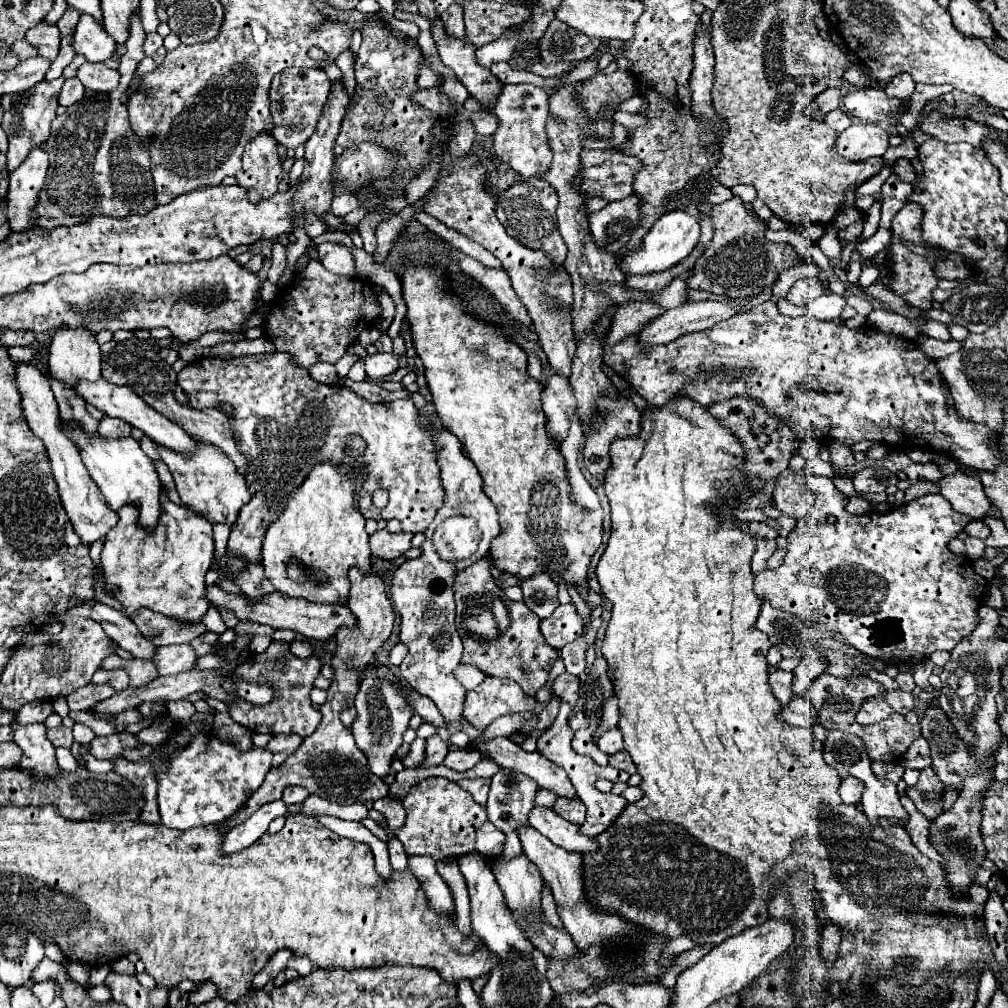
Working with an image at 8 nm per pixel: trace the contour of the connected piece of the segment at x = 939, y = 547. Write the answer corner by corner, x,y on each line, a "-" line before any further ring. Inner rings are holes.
808,477
808,483
816,489
816,503
808,515
796,521
794,531
788,535
782,565
756,575
754,591
760,599
766,597
772,607
792,611
806,623
840,631
852,647
886,663
916,665
938,649
952,651
974,631
980,621
978,607
984,601
988,581
974,571
968,557
954,555
948,549
948,543
964,531
972,517
952,511
950,503
940,493
930,493
906,503
900,511
852,515
846,511
848,497
840,493
828,477
-
828,515
834,515
838,521
830,525
826,521
-
790,603
798,609
790,609

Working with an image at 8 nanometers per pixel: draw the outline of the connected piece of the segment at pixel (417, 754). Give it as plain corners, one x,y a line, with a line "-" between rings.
416,737
414,743
410,745
410,753
408,753
408,759
404,759
402,763
406,767
416,767
422,759
424,759
424,751
426,751
426,739
420,739

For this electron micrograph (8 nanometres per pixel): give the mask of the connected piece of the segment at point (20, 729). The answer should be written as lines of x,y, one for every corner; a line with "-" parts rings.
12,721
14,731
14,743
22,749
22,769
34,769
36,779
52,777
56,771
60,771
56,757
54,757
54,745
46,737
46,725
32,723
32,725
18,725

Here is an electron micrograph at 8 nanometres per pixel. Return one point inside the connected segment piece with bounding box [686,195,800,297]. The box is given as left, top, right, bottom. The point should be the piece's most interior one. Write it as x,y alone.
739,261

